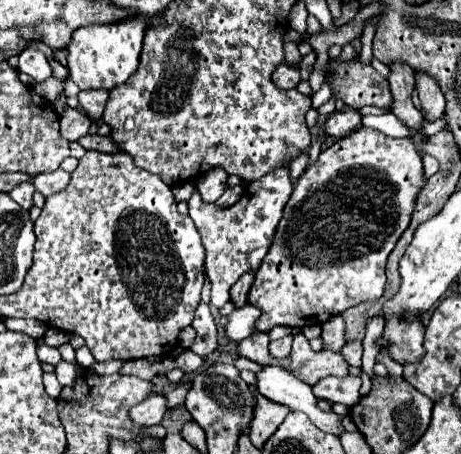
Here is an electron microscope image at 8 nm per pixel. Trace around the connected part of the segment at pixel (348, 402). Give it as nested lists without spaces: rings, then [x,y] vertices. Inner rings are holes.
[[[343,376],[343,378],[321,378],[313,386],[313,394],[317,398],[329,400],[329,402],[341,402],[347,408],[351,408],[359,400],[361,390],[361,378],[355,376]]]

